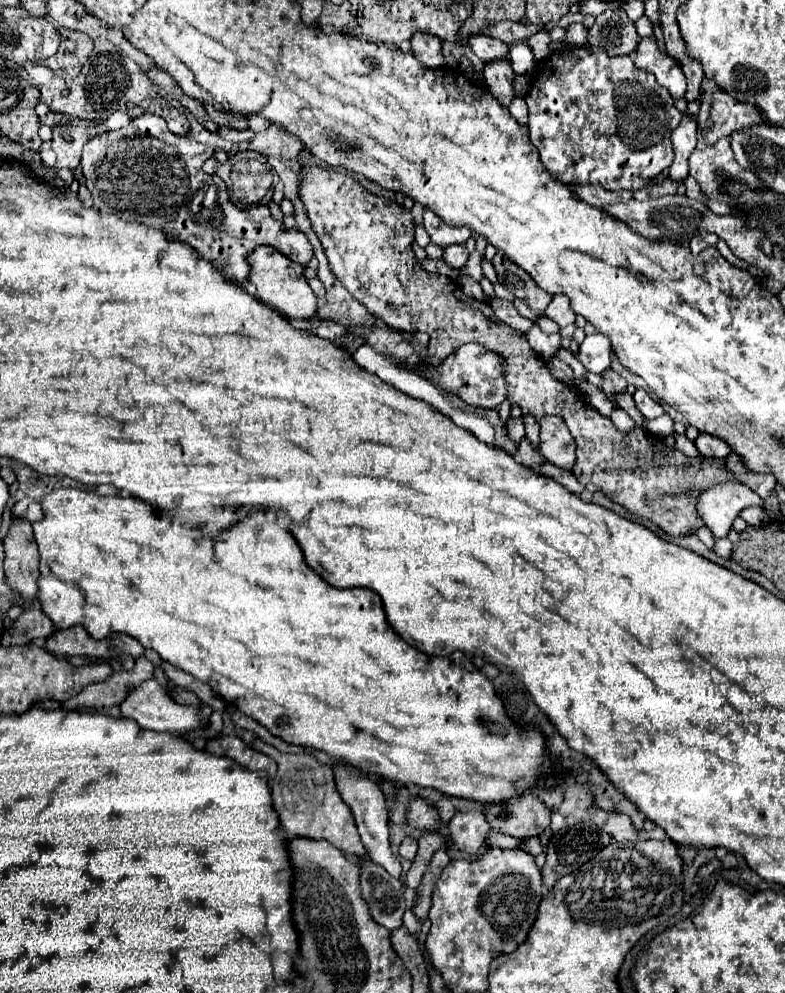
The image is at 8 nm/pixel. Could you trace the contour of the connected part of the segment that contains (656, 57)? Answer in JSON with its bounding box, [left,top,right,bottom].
[635,38,687,98]

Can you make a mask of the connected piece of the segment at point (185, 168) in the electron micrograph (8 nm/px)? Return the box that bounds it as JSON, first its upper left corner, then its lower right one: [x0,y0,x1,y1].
[81,112,313,284]

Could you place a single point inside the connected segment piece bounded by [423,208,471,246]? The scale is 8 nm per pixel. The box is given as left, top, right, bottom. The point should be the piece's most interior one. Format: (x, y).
(441, 234)

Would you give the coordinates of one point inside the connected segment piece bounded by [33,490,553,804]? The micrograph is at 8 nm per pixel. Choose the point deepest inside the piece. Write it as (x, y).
(320, 667)

